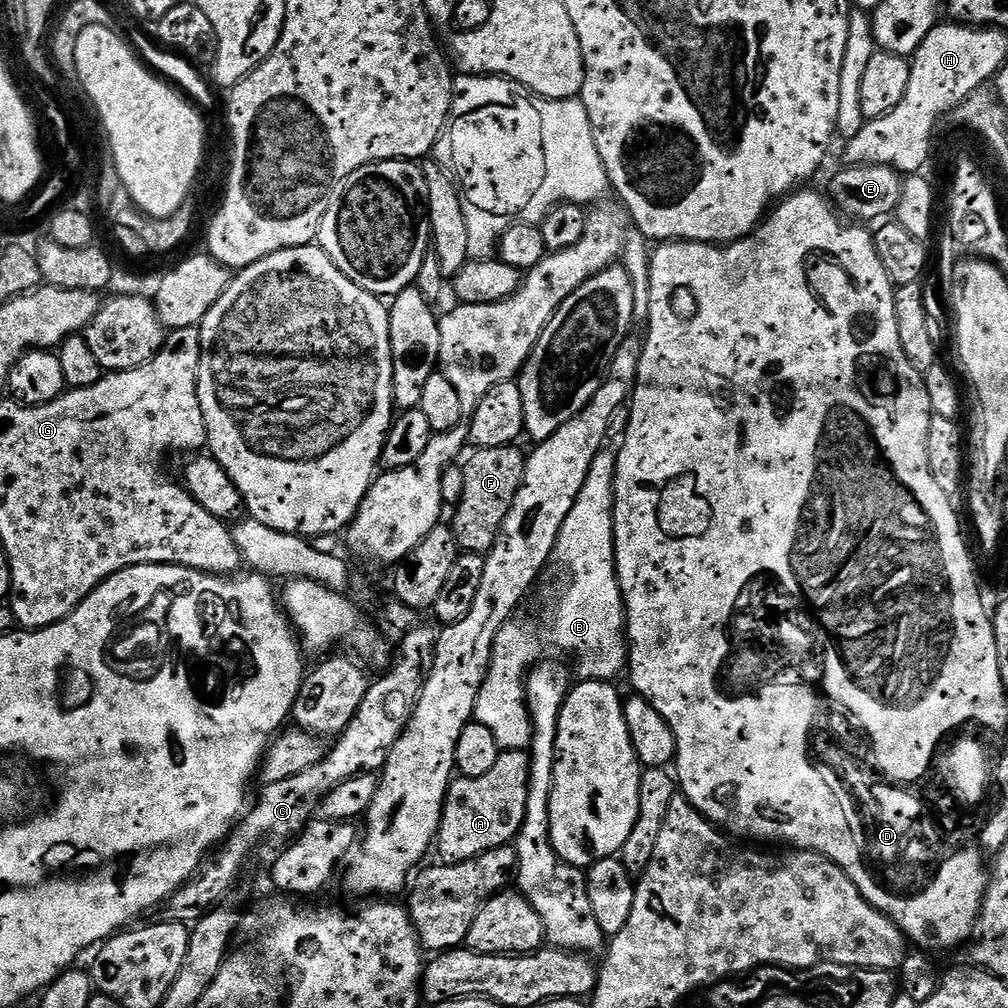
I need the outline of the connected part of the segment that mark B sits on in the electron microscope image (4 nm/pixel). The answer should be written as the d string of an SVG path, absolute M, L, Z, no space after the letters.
M605 450L594 458L590 465L590 474L586 474L586 482L582 482L582 490L570 510L566 514L566 522L562 522L560 533L556 539L554 564L560 567L561 588L556 597L549 602L541 614L540 620L520 620L513 618L498 630L498 638L494 638L494 650L490 658L490 666L486 678L482 682L482 690L478 690L476 699L475 723L486 726L490 734L494 734L494 742L498 742L501 750L519 752L527 749L532 742L532 719L528 713L528 697L526 681L528 673L535 664L540 663L544 652L544 640L561 648L564 652L576 656L575 671L580 671L579 679L615 681L615 676L625 675L628 667L628 637L624 619L624 595L616 577L616 551L614 550L614 478L616 477L616 452Z

